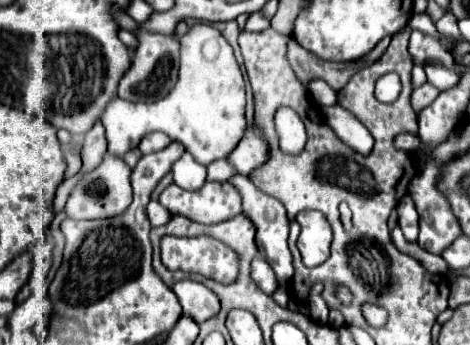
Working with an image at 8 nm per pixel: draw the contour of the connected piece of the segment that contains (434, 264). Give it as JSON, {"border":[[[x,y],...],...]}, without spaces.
{"border":[[[394,229],[394,231],[392,231],[392,241],[394,241],[394,245],[396,245],[402,253],[408,253],[408,255],[412,255],[414,259],[418,259],[428,271],[432,271],[432,273],[446,273],[446,261],[444,261],[442,257],[424,251],[424,249],[418,247],[416,243],[408,243],[408,241],[404,239],[404,235],[402,235],[400,229]]]}

